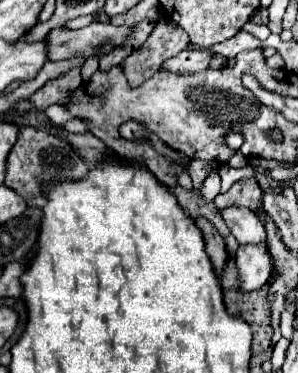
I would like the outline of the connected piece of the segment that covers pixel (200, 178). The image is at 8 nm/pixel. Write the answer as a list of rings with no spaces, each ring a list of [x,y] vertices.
[[[191,160],[191,164],[189,164],[187,172],[189,172],[191,180],[193,180],[193,186],[195,186],[195,190],[201,190],[201,188],[203,188],[203,182],[205,182],[205,178],[207,178],[207,176],[209,176],[209,172],[211,172],[211,170],[215,170],[217,166],[219,166],[219,164],[215,164],[215,162]]]

